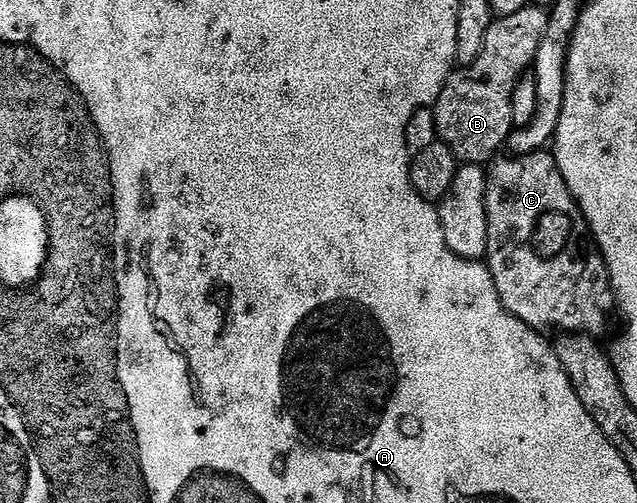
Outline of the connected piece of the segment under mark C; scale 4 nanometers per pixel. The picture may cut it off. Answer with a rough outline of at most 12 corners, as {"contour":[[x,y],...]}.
{"contour":[[554,153],[487,179],[503,307],[599,336],[617,299]]}

